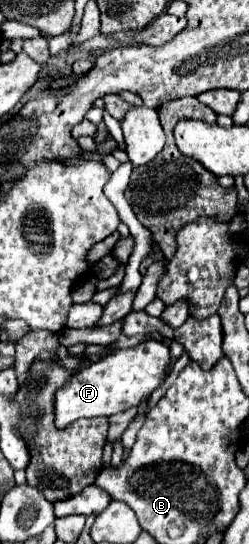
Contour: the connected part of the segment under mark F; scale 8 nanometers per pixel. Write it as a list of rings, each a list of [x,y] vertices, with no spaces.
[[[144,341],[132,349],[116,349],[108,357],[92,363],[88,369],[74,373],[74,377],[56,393],[56,427],[66,427],[82,417],[110,417],[132,407],[140,407],[168,377],[170,367],[170,347],[162,341]]]

